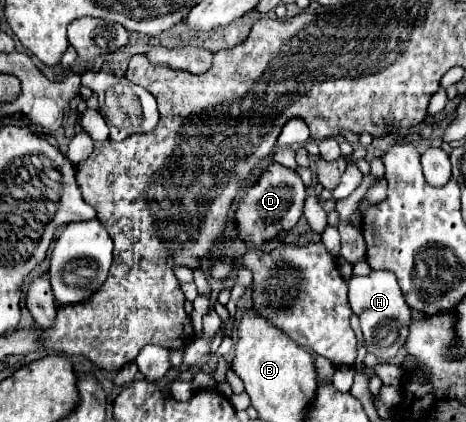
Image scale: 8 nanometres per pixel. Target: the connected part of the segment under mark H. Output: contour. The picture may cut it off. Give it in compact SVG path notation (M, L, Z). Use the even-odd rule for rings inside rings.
M371 272L369 276L353 276L349 280L349 304L351 310L359 316L361 320L361 330L367 340L367 350L375 354L379 360L391 360L399 348L405 344L409 324L411 324L411 308L407 306L403 292L397 284L397 278L391 272ZM389 324L391 332L397 334L395 342L377 342L377 328Z

